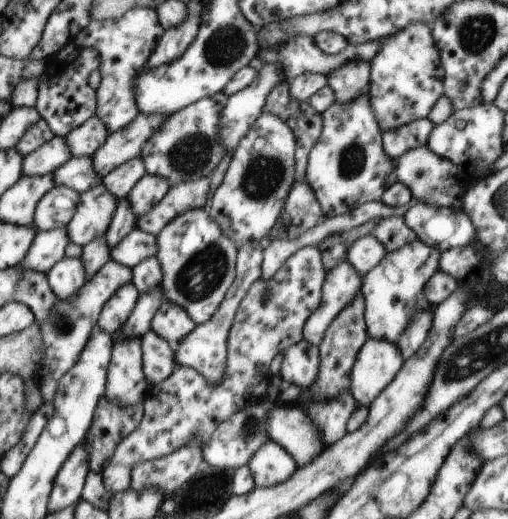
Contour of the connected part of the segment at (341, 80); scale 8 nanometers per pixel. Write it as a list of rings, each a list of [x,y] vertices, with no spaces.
[[[351,61],[328,76],[328,85],[333,89],[335,103],[347,106],[361,95],[367,95],[370,87],[370,64]]]

